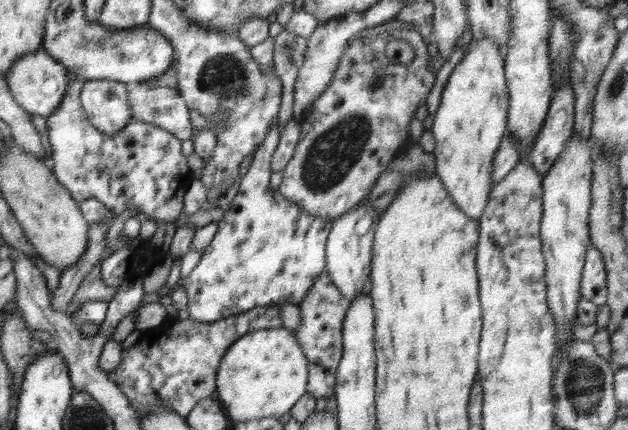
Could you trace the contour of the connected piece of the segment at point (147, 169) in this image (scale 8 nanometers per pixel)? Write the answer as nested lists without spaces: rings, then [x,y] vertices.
[[[70,74],[69,78],[71,82],[60,106],[46,117],[54,177],[78,203],[88,197],[96,198],[116,215],[137,207],[138,212],[150,216],[150,221],[177,221],[184,210],[186,189],[194,179],[187,158],[182,155],[182,141],[165,128],[134,118],[112,135],[102,133],[88,121],[79,99],[86,81]]]

